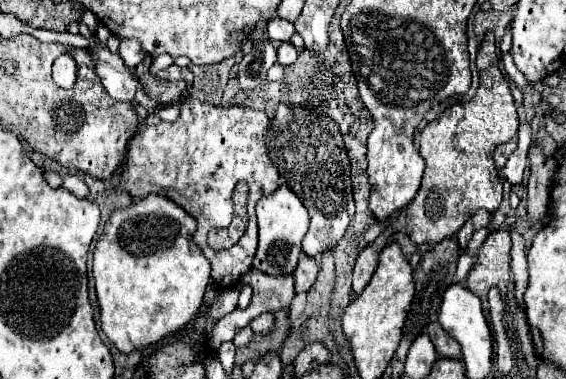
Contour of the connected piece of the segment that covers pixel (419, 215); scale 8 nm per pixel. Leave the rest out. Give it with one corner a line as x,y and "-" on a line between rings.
493,33
485,35
485,41
477,53
479,67
479,87
473,99
449,107
439,119
431,121
421,131
421,147
419,153
425,159
425,175
417,197
405,207
397,221
385,229
378,238
363,249
356,259
353,269
352,289
359,295
371,273
375,272
381,250
388,244
390,236
403,231
411,237
415,245
425,243
441,243
443,239
453,237
467,219
473,217
479,209
495,211
501,205
501,189
503,183
493,165
493,151
497,145
507,143
515,137
519,127
519,117
515,109
515,101
509,91
509,81
499,69
497,45

